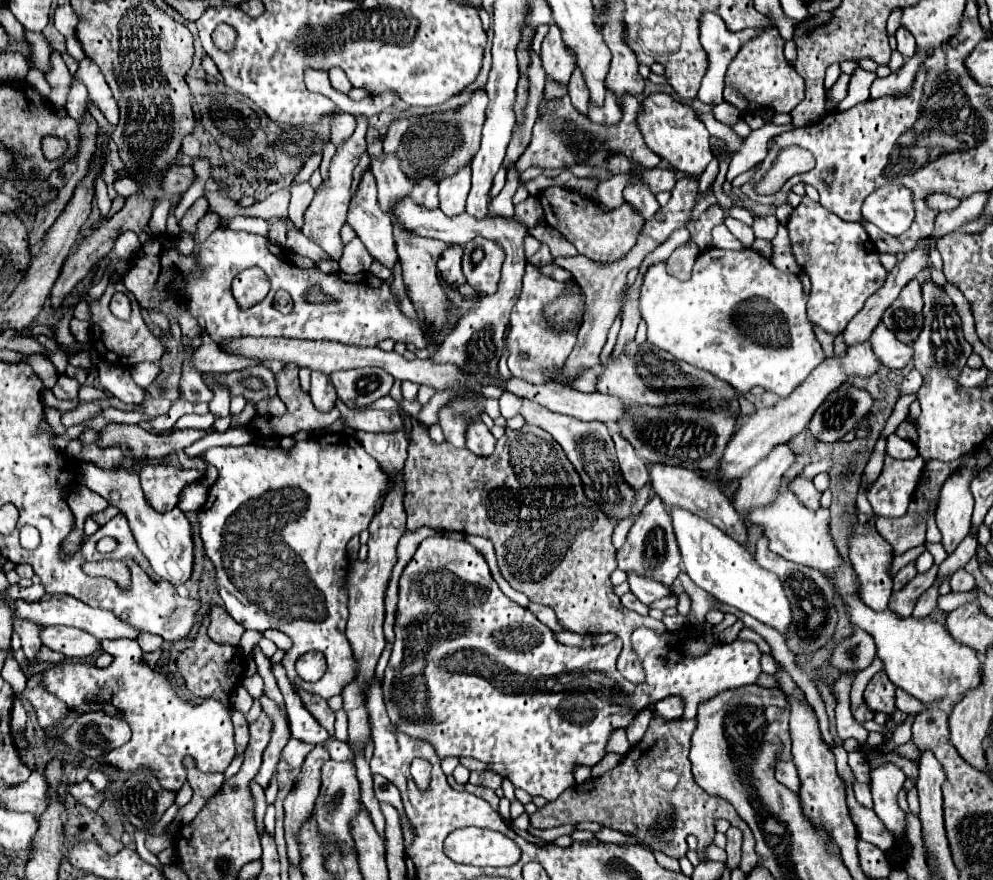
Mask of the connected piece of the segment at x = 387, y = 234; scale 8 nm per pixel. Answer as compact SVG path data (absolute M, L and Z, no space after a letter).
M367 168L361 176L357 192L351 200L347 222L355 228L357 236L363 240L371 256L383 262L387 268L393 268L397 260L393 234L391 234L391 220L377 202L377 184L371 168Z

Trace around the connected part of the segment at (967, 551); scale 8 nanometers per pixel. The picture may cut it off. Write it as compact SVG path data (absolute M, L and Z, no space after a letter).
M970 534L967 535L957 549L940 564L937 575L942 579L939 586L939 595L946 595L951 592L949 578L976 555L977 545L977 538Z

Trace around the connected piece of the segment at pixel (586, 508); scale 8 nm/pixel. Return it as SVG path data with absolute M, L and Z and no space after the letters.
M413 420L413 434L411 434L411 442L409 442L409 458L405 462L405 470L403 470L403 478L405 478L405 486L407 486L407 492L405 492L405 510L407 510L407 532L415 532L423 526L427 528L435 528L435 530L455 530L455 532L463 532L463 534L479 534L479 536L485 536L493 542L495 546L495 554L497 554L497 562L499 562L499 570L503 574L503 578L517 590L517 592L523 592L531 598L531 602L537 602L537 604L545 604L545 606L551 606L557 614L557 620L563 624L563 628L571 630L571 632L577 632L577 634L599 634L599 632L615 632L619 638L627 640L633 630L637 626L647 626L651 630L655 630L657 634L663 634L667 628L661 620L655 620L651 616L639 616L627 608L623 608L619 596L613 592L613 584L609 580L611 572L617 570L617 560L615 560L615 546L611 544L611 534L613 534L613 528L615 528L615 522L607 520L607 516L591 502L585 498L583 494L583 484L579 480L579 474L575 472L575 468L571 466L571 462L567 460L563 448L553 440L553 436L545 430L541 430L539 426L531 426L531 424L525 424L521 430L511 430L511 428L505 428L505 436L501 440L497 440L497 448L495 448L495 454L491 458L479 458L475 456L471 450L467 448L455 448L451 446L449 442L443 442L443 444L433 444L427 430L419 428L419 424Z

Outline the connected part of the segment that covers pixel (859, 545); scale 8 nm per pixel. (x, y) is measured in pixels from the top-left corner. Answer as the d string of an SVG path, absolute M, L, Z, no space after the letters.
M855 520L855 530L851 538L851 564L857 574L857 584L859 584L859 598L863 604L867 604L875 612L883 612L887 608L889 596L893 582L889 578L889 562L891 562L891 546L877 534L877 530L859 526Z

